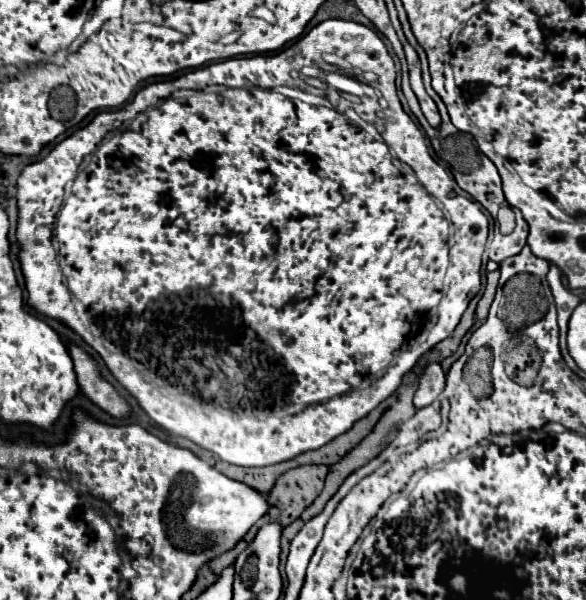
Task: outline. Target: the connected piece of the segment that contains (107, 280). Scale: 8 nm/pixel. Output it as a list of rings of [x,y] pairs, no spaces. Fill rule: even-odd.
[[[324,20],[318,26],[314,26],[306,36],[296,40],[290,48],[286,48],[286,50],[282,50],[282,52],[278,52],[274,56],[250,56],[250,58],[232,58],[232,60],[224,60],[224,62],[214,62],[210,66],[186,72],[186,74],[182,74],[182,76],[178,76],[174,80],[146,86],[124,108],[98,114],[88,126],[76,130],[72,136],[62,140],[46,158],[42,158],[42,160],[38,160],[34,164],[28,164],[22,170],[20,178],[18,178],[18,232],[16,232],[16,236],[18,236],[18,242],[22,244],[20,262],[22,262],[22,272],[24,272],[24,278],[26,278],[28,306],[36,308],[38,312],[42,312],[42,314],[46,314],[50,318],[56,318],[56,320],[64,322],[74,332],[78,332],[82,336],[82,340],[88,346],[92,346],[102,356],[102,360],[106,362],[110,372],[116,376],[116,380],[138,400],[138,404],[146,410],[146,414],[156,424],[160,424],[168,432],[174,432],[174,434],[178,434],[182,438],[188,438],[188,440],[196,442],[198,446],[218,454],[222,460],[226,460],[230,464],[236,464],[236,466],[270,466],[270,464],[278,464],[278,462],[290,460],[292,456],[298,456],[302,452],[316,450],[316,448],[328,444],[330,440],[334,440],[336,436],[348,432],[354,422],[358,422],[360,418],[368,416],[382,400],[386,400],[400,386],[402,376],[416,365],[416,360],[424,352],[430,350],[428,348],[430,344],[432,346],[438,344],[440,340],[444,340],[456,328],[456,324],[460,322],[460,316],[464,314],[468,302],[482,288],[478,272],[480,272],[480,258],[482,258],[482,252],[484,252],[490,228],[489,219],[487,216],[484,216],[480,205],[474,202],[474,200],[466,198],[466,196],[456,194],[454,178],[430,156],[424,134],[418,130],[418,126],[412,122],[412,118],[402,110],[402,104],[400,104],[400,100],[396,96],[394,80],[396,80],[394,60],[390,58],[384,42],[378,38],[378,34],[374,30],[366,28],[364,24],[352,22],[352,20]],[[344,60],[348,60],[348,64],[352,68],[358,68],[358,70],[362,70],[362,74],[366,74],[366,78],[362,78],[364,82],[348,76],[342,70],[344,68]],[[292,70],[296,70],[294,72],[296,82],[302,80],[304,84],[316,88],[318,92],[292,88],[292,84],[294,84]]]

